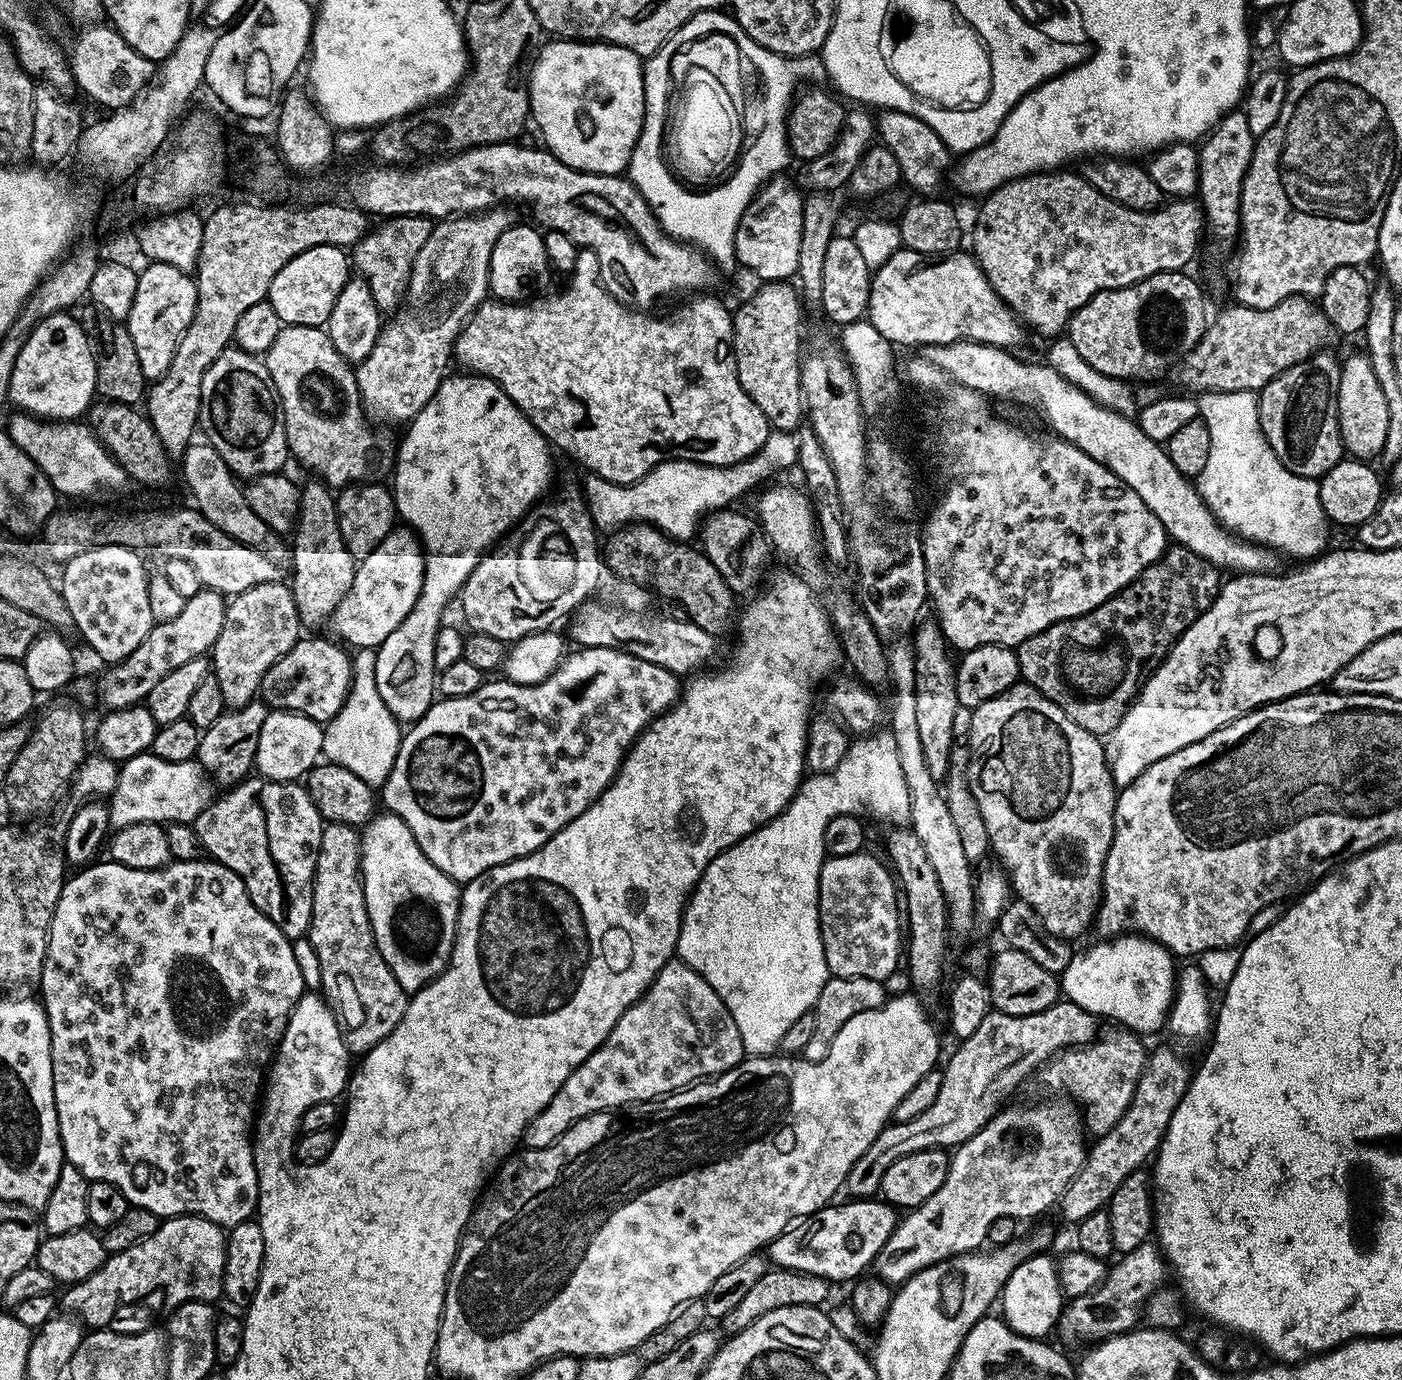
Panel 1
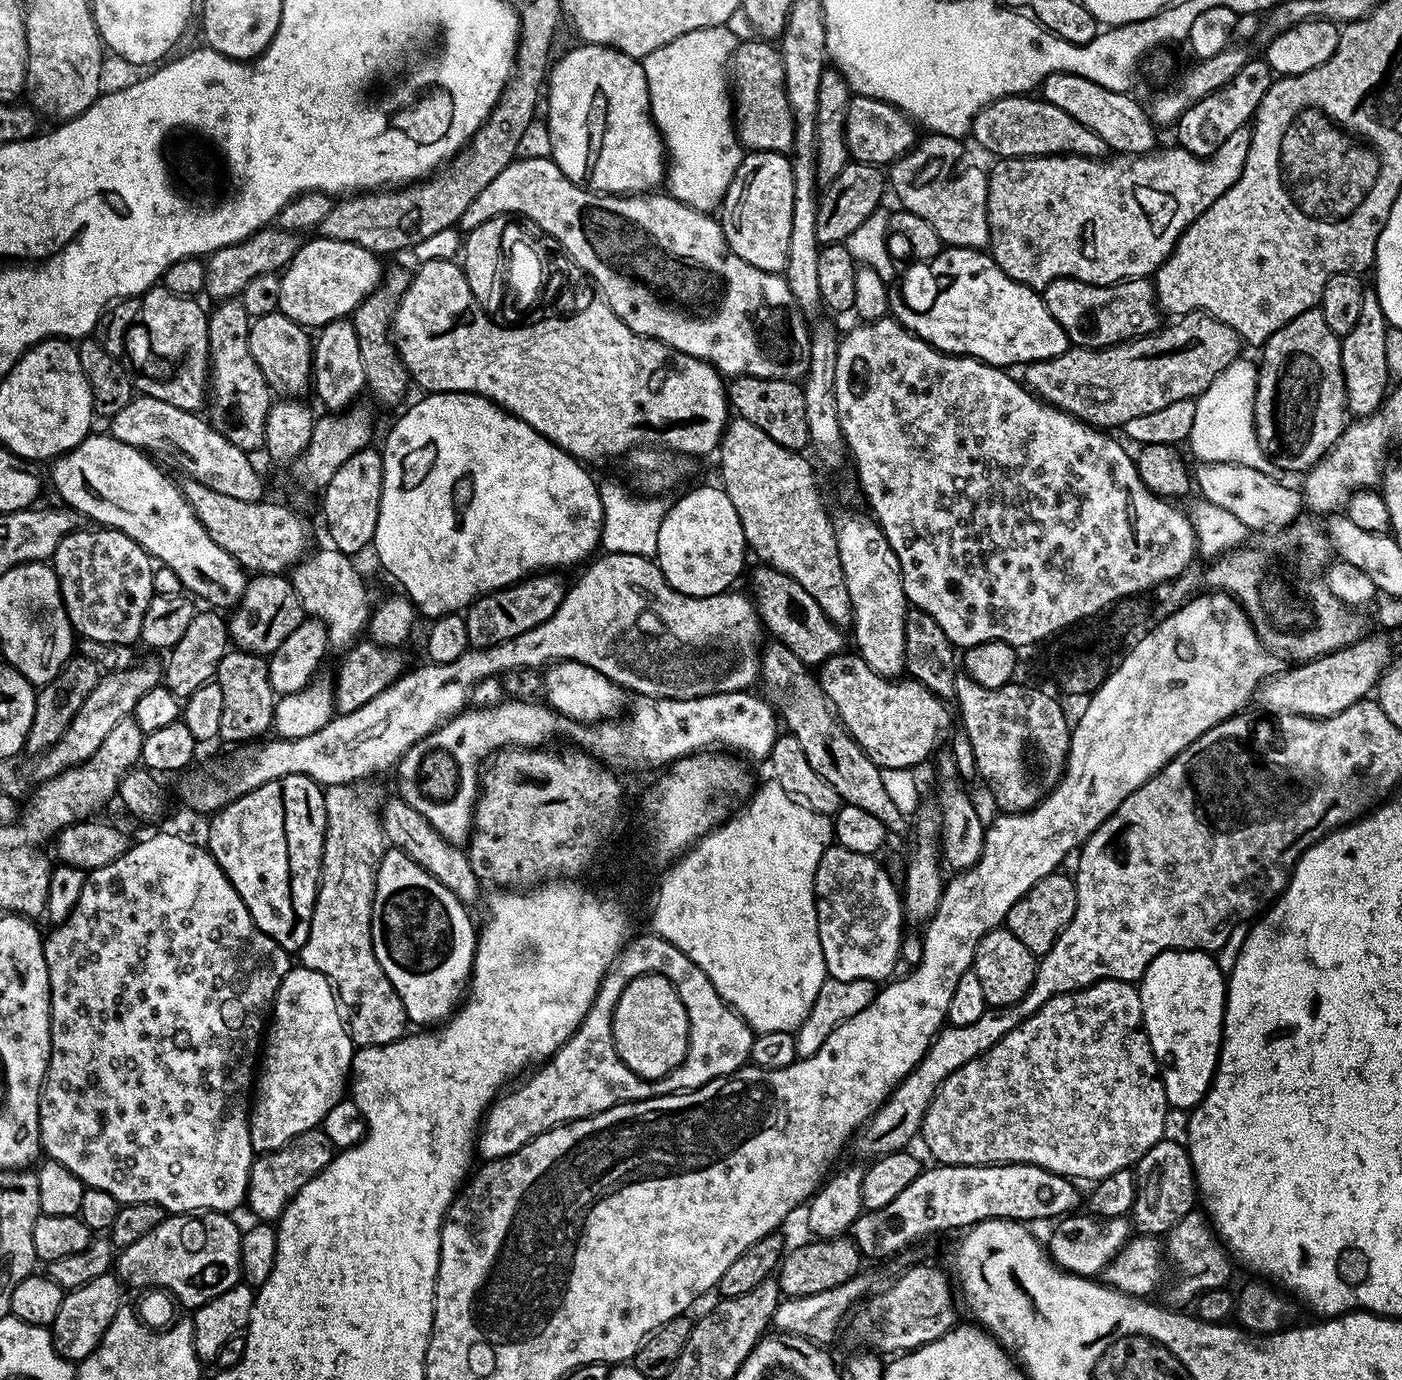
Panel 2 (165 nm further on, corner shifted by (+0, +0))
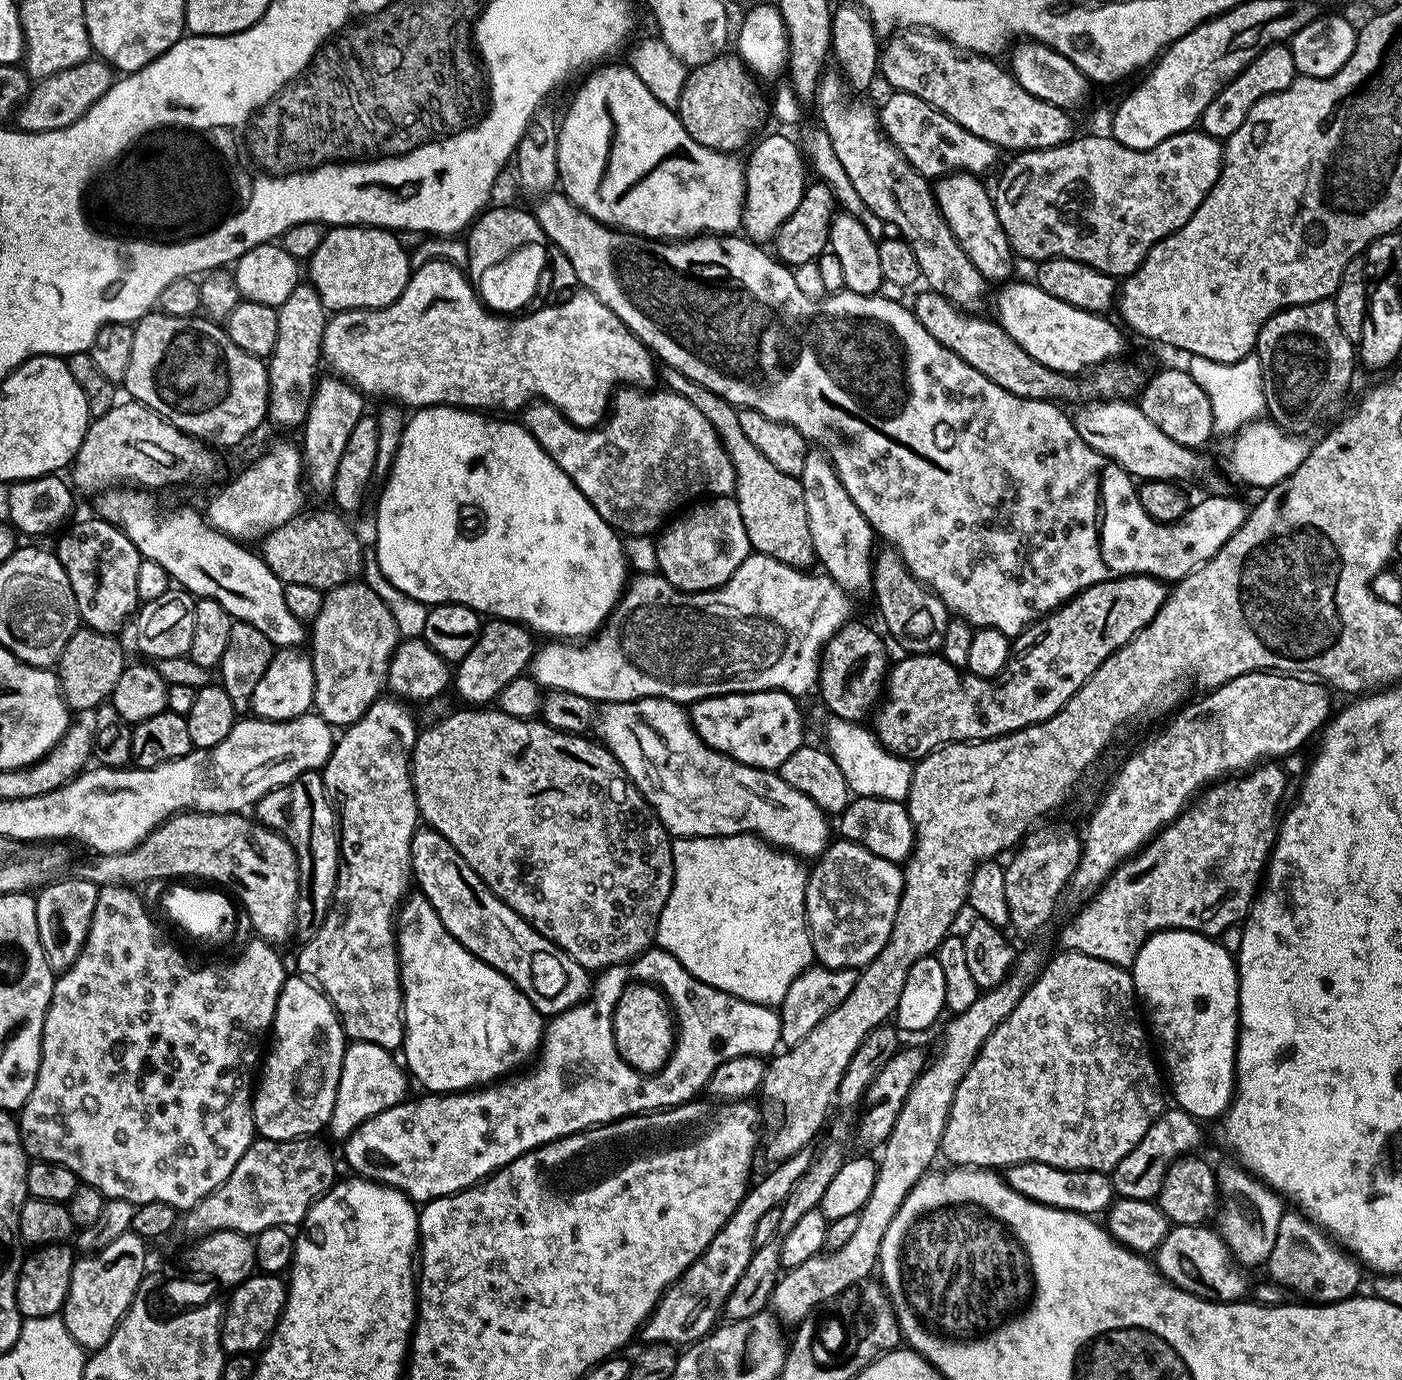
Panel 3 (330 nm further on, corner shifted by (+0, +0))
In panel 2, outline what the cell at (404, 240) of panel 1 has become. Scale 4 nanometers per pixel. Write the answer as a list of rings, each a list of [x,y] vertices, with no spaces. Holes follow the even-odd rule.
[[[392,268],[383,273],[377,288],[357,306],[350,319],[358,334],[358,350],[362,350],[362,366],[364,367],[364,383],[367,395],[372,395],[380,404],[392,408],[404,400],[408,392],[410,377],[408,367],[400,361],[400,352],[392,338],[392,321],[396,319],[396,307],[408,289],[410,272],[404,268]]]

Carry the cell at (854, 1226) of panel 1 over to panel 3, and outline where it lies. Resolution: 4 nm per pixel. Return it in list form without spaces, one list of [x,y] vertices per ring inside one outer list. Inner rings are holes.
[[[1028,1160],[1025,1164],[1011,1165],[1007,1169],[1006,1179],[1015,1192],[1034,1202],[1067,1212],[1081,1212],[1084,1216],[1095,1217],[1096,1212],[1107,1213],[1114,1199],[1112,1177],[1107,1172],[1075,1172],[1072,1168],[1055,1168],[1037,1160]]]

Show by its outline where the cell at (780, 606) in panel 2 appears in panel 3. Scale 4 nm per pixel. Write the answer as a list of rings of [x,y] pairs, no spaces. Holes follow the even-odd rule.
[[[849,622],[843,624],[824,645],[820,654],[818,693],[820,692],[832,716],[864,722],[881,703],[886,677],[890,671],[888,648],[884,645],[885,637],[881,636],[868,624]]]

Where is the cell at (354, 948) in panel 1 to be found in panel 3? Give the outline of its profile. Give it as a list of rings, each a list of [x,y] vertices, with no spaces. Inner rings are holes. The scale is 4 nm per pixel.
[[[399,698],[375,700],[360,720],[347,725],[341,731],[344,733],[335,737],[322,775],[328,798],[338,813],[340,869],[336,875],[332,909],[326,914],[316,937],[307,941],[297,954],[295,968],[327,996],[349,1041],[370,1042],[389,1050],[399,1049],[404,1043],[404,989],[400,986],[394,921],[413,879],[412,835],[418,827],[410,763],[418,727],[408,708],[411,707]]]

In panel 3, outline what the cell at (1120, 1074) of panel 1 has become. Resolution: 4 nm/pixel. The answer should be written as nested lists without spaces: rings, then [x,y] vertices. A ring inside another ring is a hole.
[[[1067,950],[1061,951],[1059,954],[1061,956],[1056,956],[1053,960],[1051,957],[1045,963],[1036,981],[1025,990],[1018,1006],[1014,1006],[1012,1013],[986,1038],[982,1050],[976,1055],[976,1061],[966,1074],[966,1078],[962,1078],[962,1082],[954,1094],[946,1130],[942,1134],[940,1143],[943,1159],[948,1159],[949,1165],[1004,1170],[1013,1164],[1025,1164],[1028,1160],[1037,1160],[1055,1168],[1072,1168],[1075,1172],[1094,1170],[1095,1172],[1111,1173],[1112,1169],[1118,1166],[1118,1162],[1122,1162],[1122,1158],[1126,1158],[1126,1154],[1130,1154],[1130,1150],[1134,1150],[1138,1146],[1138,1142],[1142,1142],[1142,1134],[1146,1134],[1146,1130],[1150,1130],[1153,1122],[1160,1117],[1160,1113],[1165,1111],[1166,1088],[1165,1085],[1164,1088],[1160,1085],[1162,1072],[1158,1067],[1157,1057],[1156,1060],[1152,1057],[1145,1021],[1143,1024],[1139,1014],[1136,1013],[1138,997],[1136,989],[1132,987],[1131,971],[1114,966],[1110,962],[1102,962],[1102,958],[1090,958],[1090,954],[1078,954]]]

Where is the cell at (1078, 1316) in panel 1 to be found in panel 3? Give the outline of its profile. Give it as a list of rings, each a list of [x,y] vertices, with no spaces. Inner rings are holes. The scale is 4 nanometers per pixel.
[[[1239,1163],[1215,1165],[1216,1187],[1218,1189],[1219,1199],[1222,1201],[1222,1207],[1214,1220],[1214,1227],[1219,1232],[1220,1237],[1226,1242],[1226,1246],[1232,1252],[1236,1263],[1245,1270],[1253,1270],[1259,1266],[1267,1265],[1270,1258],[1270,1250],[1274,1250],[1274,1238],[1278,1238],[1278,1222],[1282,1222],[1282,1214],[1286,1211],[1285,1201],[1280,1193],[1275,1192],[1268,1187],[1263,1180],[1247,1172],[1245,1168],[1240,1167]]]

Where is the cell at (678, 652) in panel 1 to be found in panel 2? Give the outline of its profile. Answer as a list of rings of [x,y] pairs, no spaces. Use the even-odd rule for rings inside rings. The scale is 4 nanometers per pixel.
[[[841,654],[830,657],[826,663],[819,665],[818,679],[820,689],[826,694],[836,716],[844,728],[866,750],[866,754],[881,770],[890,768],[915,769],[924,759],[931,757],[941,747],[940,739],[948,732],[954,722],[954,716],[948,713],[949,705],[924,684],[911,678],[889,678],[876,673],[867,665],[859,654]]]

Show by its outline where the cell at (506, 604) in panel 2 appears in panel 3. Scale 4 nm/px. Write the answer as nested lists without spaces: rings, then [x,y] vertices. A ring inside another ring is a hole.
[[[489,619],[481,627],[478,642],[474,642],[474,650],[466,654],[466,658],[458,661],[454,668],[454,692],[461,696],[468,706],[488,706],[499,697],[506,682],[514,682],[514,678],[525,675],[532,663],[532,653],[538,644],[533,633],[523,624],[515,624],[512,620]]]

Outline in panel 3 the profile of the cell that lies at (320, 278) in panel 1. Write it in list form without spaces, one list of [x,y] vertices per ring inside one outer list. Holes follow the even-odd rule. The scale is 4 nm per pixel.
[[[332,226],[322,246],[307,261],[306,276],[318,290],[322,306],[332,314],[359,308],[385,308],[405,295],[414,269],[410,252],[400,245],[395,231],[371,226]]]

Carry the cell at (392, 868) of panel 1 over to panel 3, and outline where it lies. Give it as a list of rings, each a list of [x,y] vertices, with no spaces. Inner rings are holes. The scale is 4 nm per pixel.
[[[412,895],[401,903],[394,921],[400,986],[404,989],[403,1063],[411,1079],[424,1087],[421,1089],[439,1094],[475,1090],[497,1083],[509,1074],[519,1073],[539,1053],[546,1027],[545,1017],[526,994],[516,989],[510,978],[470,954],[470,950],[463,948],[448,933],[446,926],[442,926],[442,918],[438,918],[438,910],[430,906],[425,896]]]

